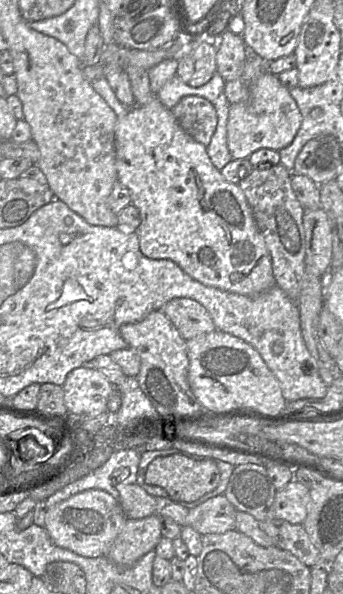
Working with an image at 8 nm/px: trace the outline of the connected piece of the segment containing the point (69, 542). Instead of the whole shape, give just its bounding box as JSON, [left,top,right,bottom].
[45,489,127,557]

